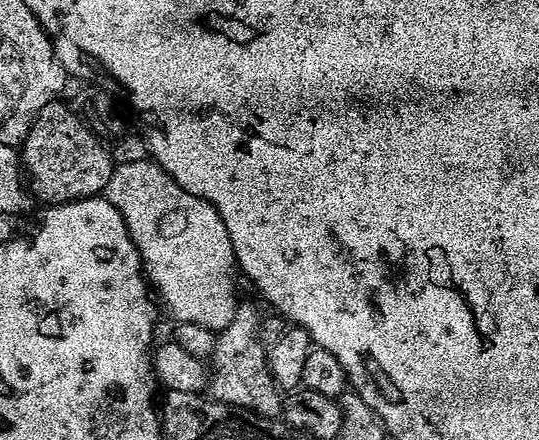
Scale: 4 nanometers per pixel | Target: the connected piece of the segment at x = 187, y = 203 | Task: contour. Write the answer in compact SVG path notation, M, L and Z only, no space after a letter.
M152 160L117 166L103 197L117 209L119 216L123 216L141 257L143 273L151 283L160 305L164 309L166 306L177 322L199 324L214 332L225 330L239 305L238 275L235 273L231 236L227 236L227 224L223 224L223 216L219 216L216 208L199 196L191 196L191 192L183 189L162 166Z

